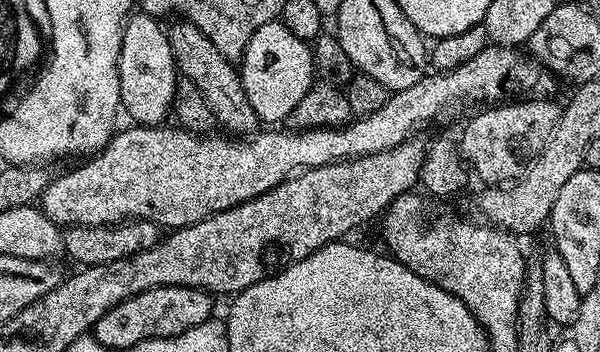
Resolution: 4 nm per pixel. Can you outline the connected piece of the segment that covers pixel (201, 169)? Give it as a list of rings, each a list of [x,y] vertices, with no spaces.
[[[488,44],[484,50],[478,55],[474,55],[474,59],[470,59],[466,63],[462,63],[462,67],[454,67],[453,69],[445,69],[443,71],[429,72],[422,79],[418,79],[418,83],[414,83],[414,87],[409,89],[395,90],[389,96],[388,101],[381,109],[368,113],[364,117],[356,117],[348,122],[347,125],[338,129],[311,129],[301,131],[287,131],[288,133],[279,133],[279,128],[272,127],[269,133],[263,131],[257,132],[255,135],[249,136],[247,139],[241,139],[236,135],[220,135],[224,137],[216,137],[217,135],[201,135],[199,133],[187,133],[182,128],[171,127],[172,129],[164,129],[165,127],[153,127],[151,125],[136,125],[132,129],[124,129],[115,134],[112,140],[95,154],[85,165],[80,165],[77,169],[72,169],[69,173],[64,173],[61,177],[53,176],[48,182],[46,191],[42,191],[38,207],[42,210],[49,219],[56,225],[67,227],[69,225],[114,225],[117,221],[126,221],[129,219],[139,219],[142,221],[152,221],[154,224],[163,227],[165,230],[171,231],[173,229],[181,229],[187,225],[198,223],[202,219],[206,219],[210,215],[214,215],[223,209],[229,209],[235,205],[240,205],[243,201],[254,199],[258,195],[262,195],[266,191],[270,191],[279,181],[285,181],[287,177],[293,176],[297,171],[306,169],[313,169],[315,165],[325,165],[326,163],[334,163],[335,161],[347,161],[349,157],[365,157],[374,153],[380,153],[383,149],[392,149],[395,145],[400,145],[401,142],[409,140],[413,136],[412,133],[420,125],[426,124],[428,121],[436,121],[443,113],[448,113],[451,109],[456,109],[459,105],[464,105],[467,101],[492,101],[488,103],[496,103],[501,100],[500,97],[504,93],[504,88],[521,89],[521,94],[528,95],[532,88],[535,87],[540,95],[548,95],[554,84],[554,78],[551,73],[542,71],[541,66],[537,65],[535,61],[529,59],[523,52],[517,51],[512,47],[505,47],[502,45]]]

